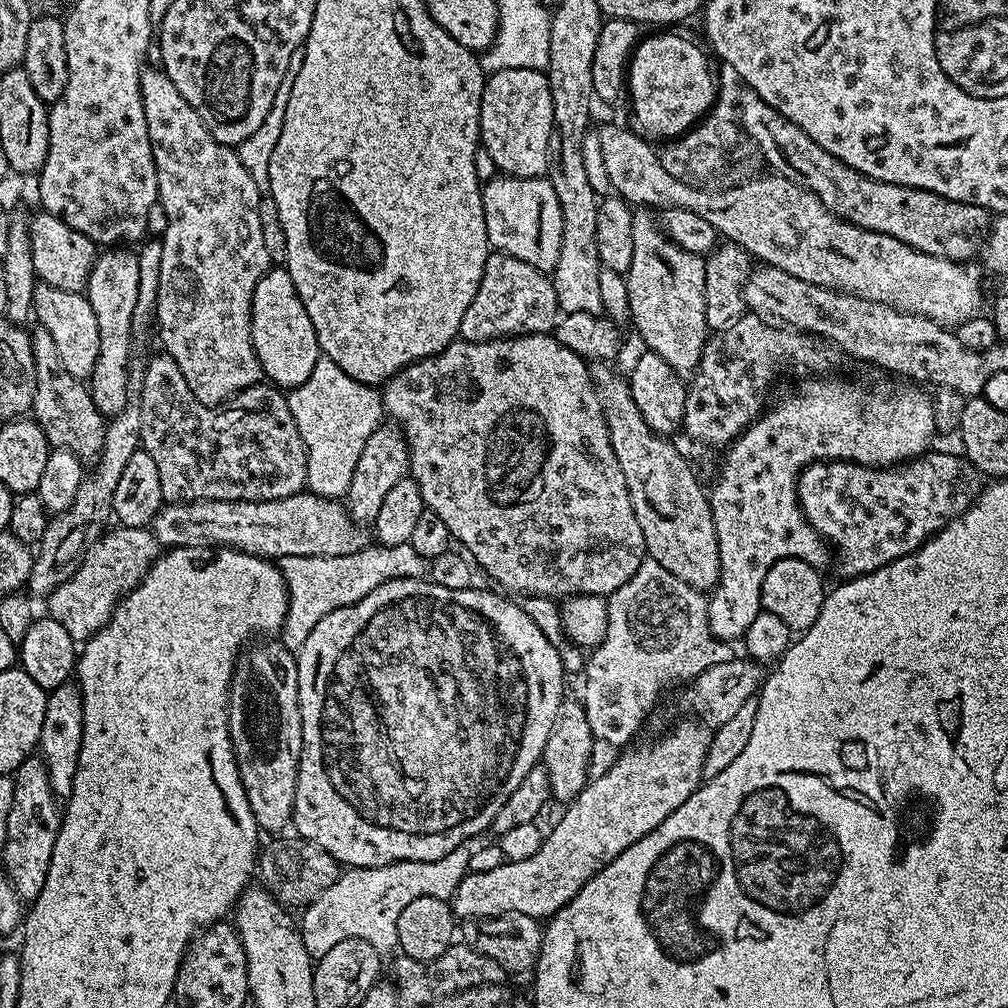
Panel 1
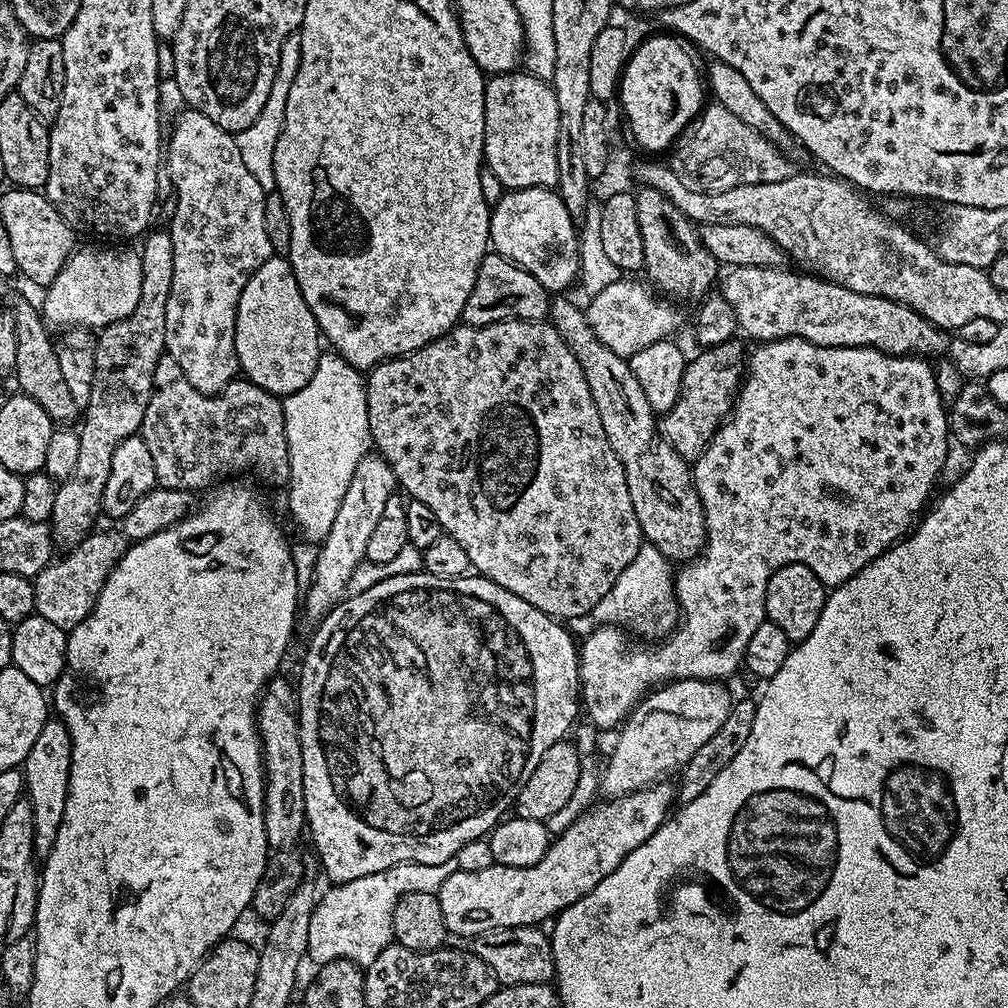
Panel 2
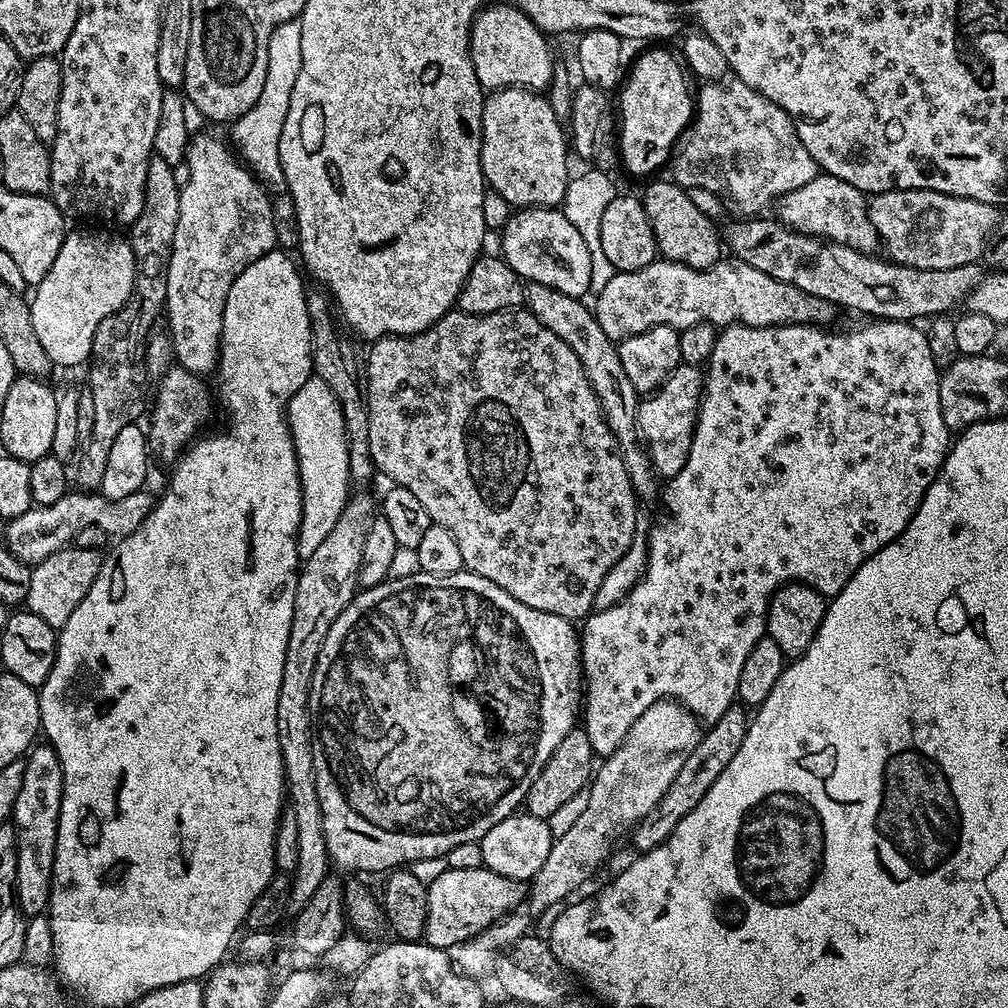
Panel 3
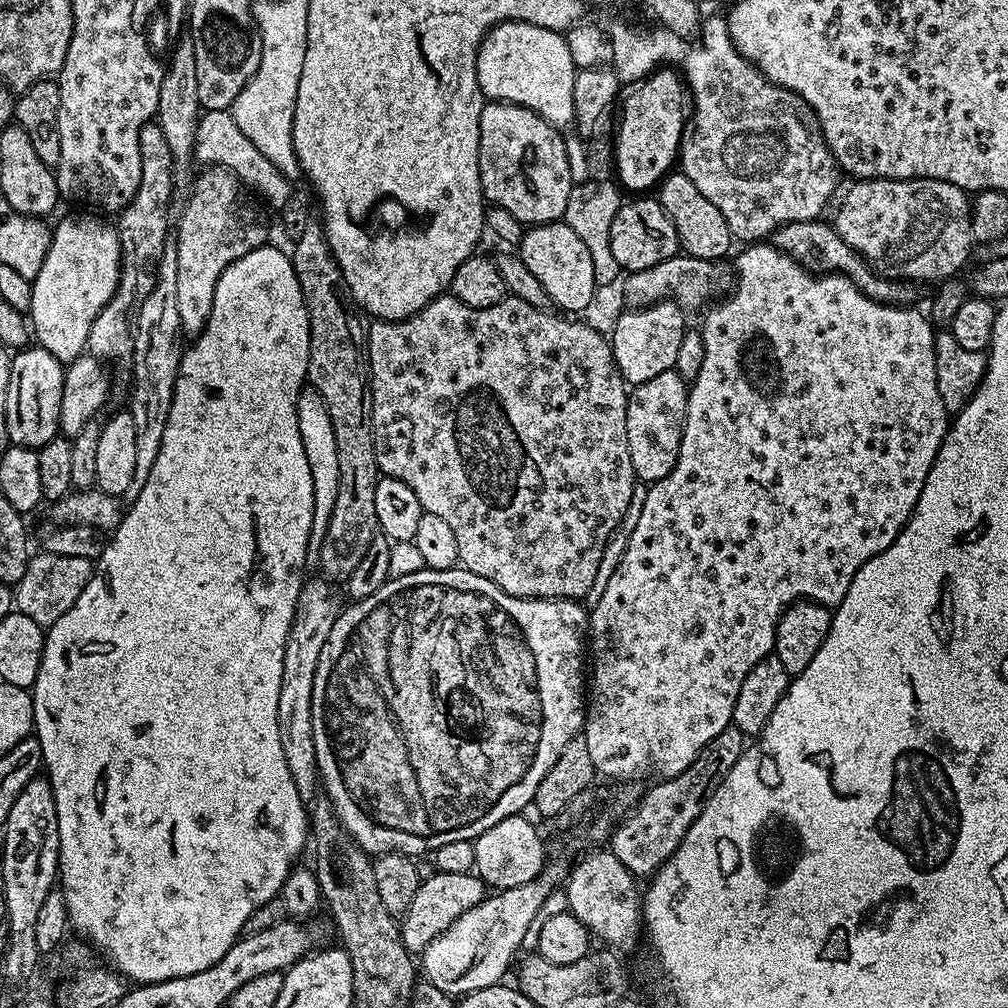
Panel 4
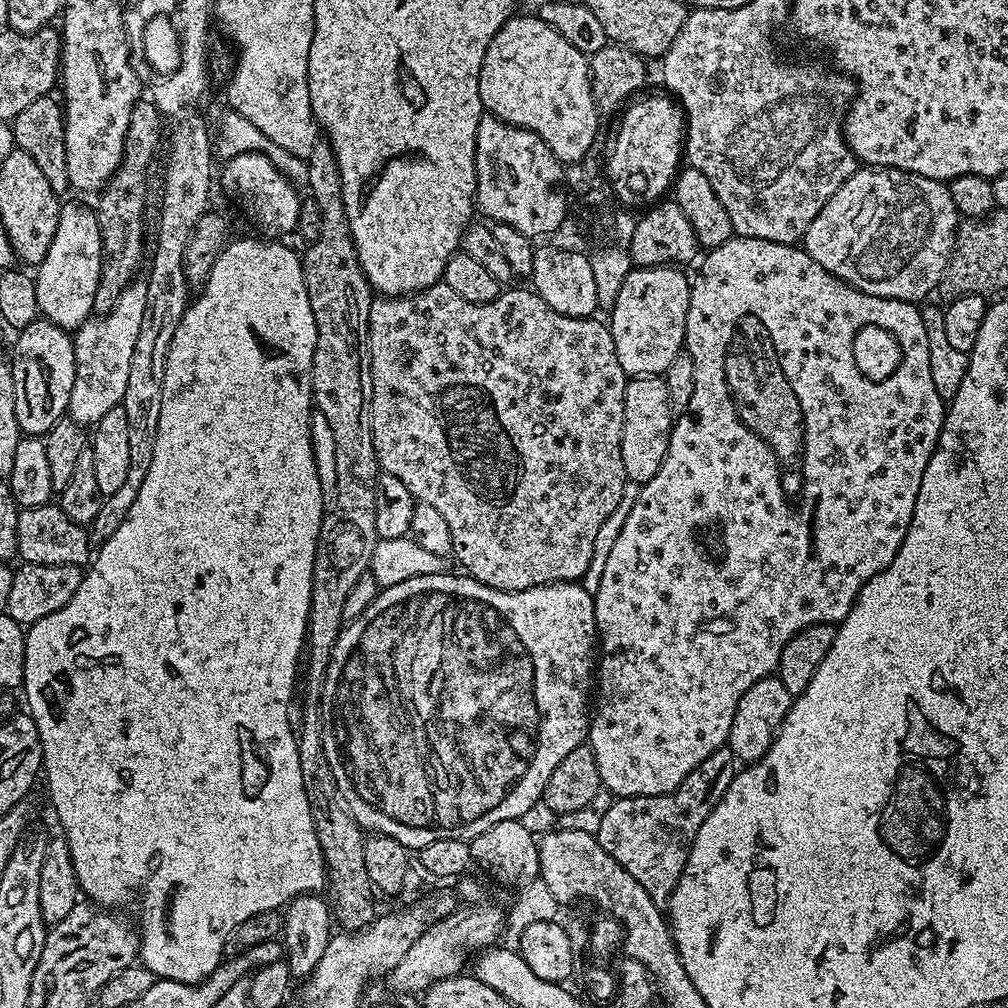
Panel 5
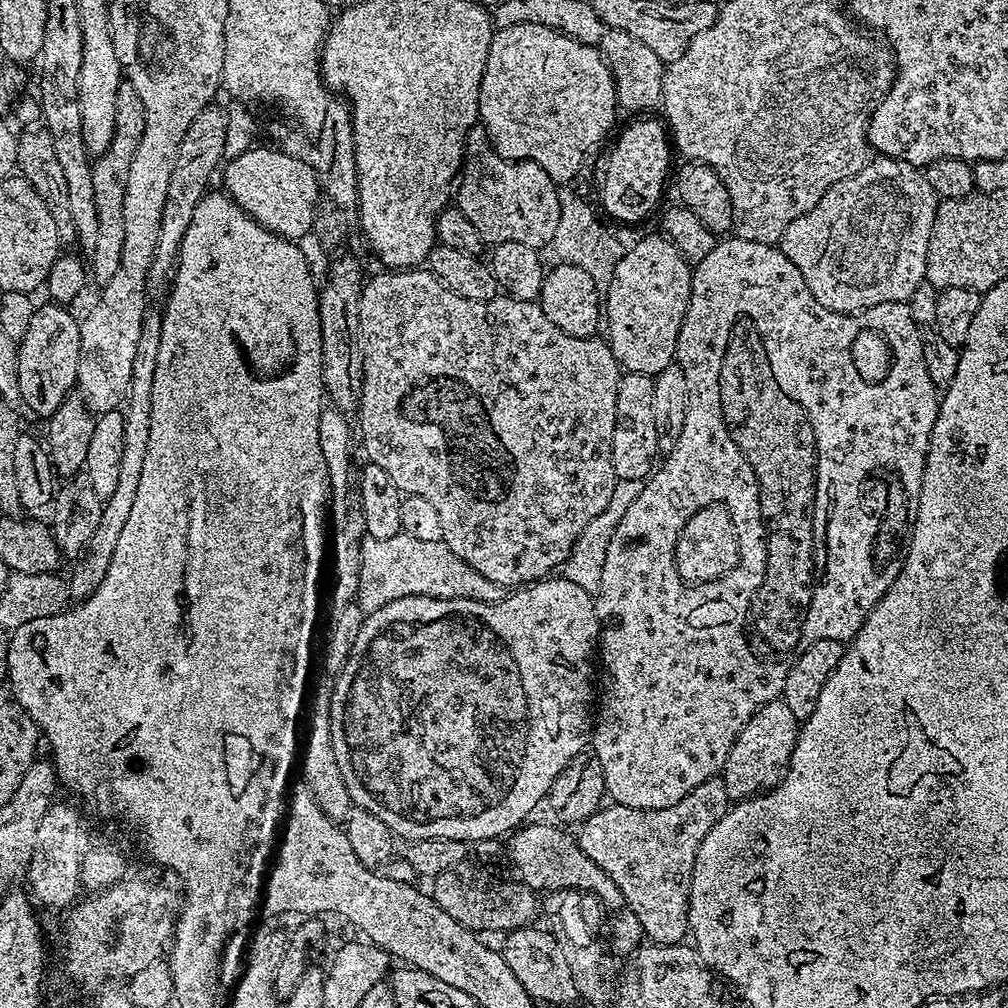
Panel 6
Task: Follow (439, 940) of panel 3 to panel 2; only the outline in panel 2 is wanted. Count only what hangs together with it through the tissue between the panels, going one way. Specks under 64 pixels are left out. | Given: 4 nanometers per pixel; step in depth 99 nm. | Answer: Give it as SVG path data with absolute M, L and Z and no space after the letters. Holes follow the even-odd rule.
M657 782L603 802L582 813L560 837L556 836L536 865L494 863L486 870L450 874L438 893L446 932L471 938L495 928L540 926L543 920L559 916L562 909L590 894L606 874L618 870L626 854L638 850L654 830L662 827L674 808L674 788L668 782Z

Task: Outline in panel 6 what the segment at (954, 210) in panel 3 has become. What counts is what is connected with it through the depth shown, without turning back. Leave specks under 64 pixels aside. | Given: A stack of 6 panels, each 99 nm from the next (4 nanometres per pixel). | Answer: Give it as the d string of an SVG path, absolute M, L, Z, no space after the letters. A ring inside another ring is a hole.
M877 155L869 159L868 165L858 170L858 174L834 182L813 208L790 222L778 247L798 270L802 270L810 294L830 310L851 314L875 304L907 302L926 280L926 254L930 250L937 203L934 186L930 186L917 165L895 160L893 156Z

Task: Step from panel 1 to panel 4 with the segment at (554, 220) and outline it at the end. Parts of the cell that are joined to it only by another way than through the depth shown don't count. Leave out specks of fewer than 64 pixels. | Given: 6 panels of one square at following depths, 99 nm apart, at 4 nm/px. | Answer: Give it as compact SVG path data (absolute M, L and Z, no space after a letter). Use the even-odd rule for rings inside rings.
M566 223L538 224L529 227L518 245L518 255L526 262L526 270L542 282L542 290L546 290L549 301L557 309L565 308L565 313L580 314L583 308L592 304L598 293L594 280L593 259L590 250L582 239Z

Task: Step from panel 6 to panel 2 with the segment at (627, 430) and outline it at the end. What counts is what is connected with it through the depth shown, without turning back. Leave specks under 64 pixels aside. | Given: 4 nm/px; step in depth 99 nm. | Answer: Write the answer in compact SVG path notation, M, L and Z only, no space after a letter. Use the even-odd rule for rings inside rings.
M733 338L713 348L697 351L697 356L685 363L678 402L674 402L672 409L662 416L662 435L683 460L695 462L732 411L732 401L746 371L746 348L744 352L738 341Z

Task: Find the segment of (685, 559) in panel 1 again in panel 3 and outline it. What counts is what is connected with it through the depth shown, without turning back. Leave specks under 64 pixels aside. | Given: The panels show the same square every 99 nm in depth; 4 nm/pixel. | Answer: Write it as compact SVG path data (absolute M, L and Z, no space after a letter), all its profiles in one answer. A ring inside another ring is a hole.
M529 283L526 288L527 311L532 312L538 318L538 322L546 326L546 330L554 330L554 334L558 334L558 338L562 338L562 342L566 342L566 346L570 346L574 354L578 354L606 422L616 436L616 443L619 444L624 457L624 465L632 488L637 497L644 498L655 490L656 484L652 481L654 469L647 451L641 445L640 448L636 445L636 440L638 441L636 407L640 405L641 397L636 391L634 382L630 382L626 369L622 367L617 341L608 337L606 330L602 330L595 311L589 305L587 308L584 303L581 297L562 294L562 290L554 290L550 286Z

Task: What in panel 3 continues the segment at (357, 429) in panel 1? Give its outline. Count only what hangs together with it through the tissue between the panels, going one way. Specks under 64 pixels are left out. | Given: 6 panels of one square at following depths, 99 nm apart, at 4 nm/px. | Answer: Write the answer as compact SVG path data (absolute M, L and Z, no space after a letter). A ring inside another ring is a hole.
M315 374L309 376L308 381L292 395L286 415L302 486L302 522L298 526L296 545L301 561L306 561L314 550L318 550L318 546L322 546L330 530L334 530L338 518L342 518L342 510L348 505L348 484L352 480L348 435L342 406L334 390L330 390L330 386L326 386L326 382Z

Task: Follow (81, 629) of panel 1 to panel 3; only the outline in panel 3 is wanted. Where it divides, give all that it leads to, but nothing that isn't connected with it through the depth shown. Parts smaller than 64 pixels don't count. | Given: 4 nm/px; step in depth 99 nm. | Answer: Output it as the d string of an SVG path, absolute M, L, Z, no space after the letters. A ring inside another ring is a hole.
M69 546L50 554L41 564L35 565L30 574L30 594L26 601L27 611L38 614L42 622L52 628L59 628L74 614L74 606L86 598L90 586L94 586L94 578L98 578L102 556L95 548Z

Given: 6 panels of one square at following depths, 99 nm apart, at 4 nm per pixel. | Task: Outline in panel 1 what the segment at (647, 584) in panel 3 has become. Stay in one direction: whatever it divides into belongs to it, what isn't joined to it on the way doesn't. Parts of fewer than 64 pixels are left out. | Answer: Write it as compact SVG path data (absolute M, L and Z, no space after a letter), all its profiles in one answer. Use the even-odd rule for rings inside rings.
M808 378L808 381L801 386L800 392L780 400L772 409L761 411L760 415L727 445L728 453L720 464L720 473L716 476L716 485L710 488L710 499L712 502L712 517L718 534L718 548L720 550L720 583L711 589L708 599L710 630L720 640L736 642L744 635L744 631L754 622L754 618L762 611L760 607L760 595L762 594L762 578L766 578L766 570L774 566L782 558L798 558L802 562L810 562L810 566L821 570L827 569L830 564L830 548L822 537L810 526L810 522L804 517L804 511L800 509L800 499L796 493L796 483L800 481L800 474L810 464L818 460L850 460L853 464L865 464L867 468L887 468L915 460L916 457L924 455L933 447L932 436L937 435L936 423L934 422L934 410L929 393L923 387L913 386L904 382L901 388L864 388L860 389L856 384L850 384L846 380L824 380L828 378Z

